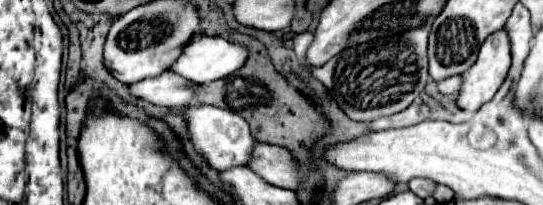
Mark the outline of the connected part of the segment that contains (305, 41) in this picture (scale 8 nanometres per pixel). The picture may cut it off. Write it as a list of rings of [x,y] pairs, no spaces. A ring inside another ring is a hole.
[[[308,31],[294,37],[294,51],[296,51],[296,57],[302,65],[304,65],[304,57],[306,57],[306,51],[308,51],[308,45],[312,43],[312,39],[314,39],[314,35]]]

